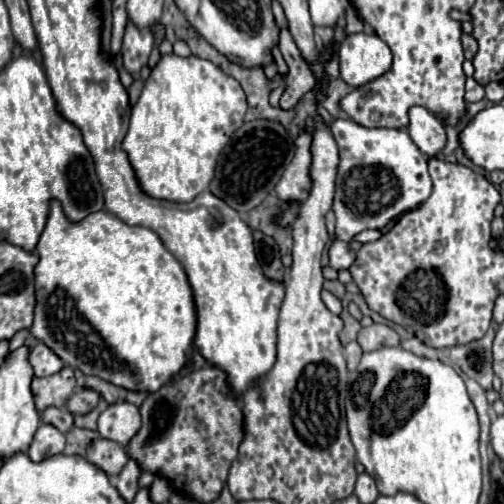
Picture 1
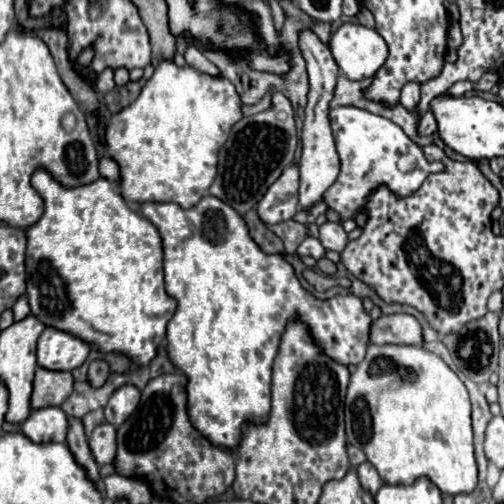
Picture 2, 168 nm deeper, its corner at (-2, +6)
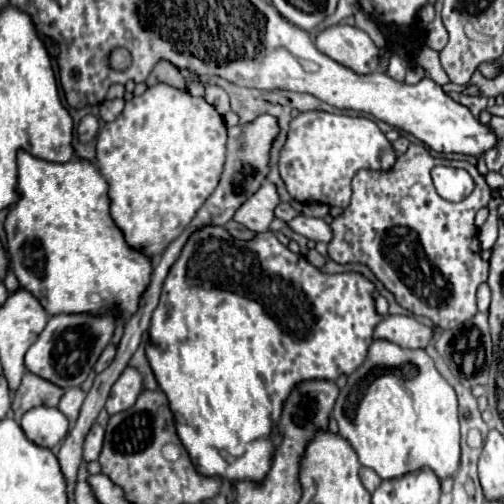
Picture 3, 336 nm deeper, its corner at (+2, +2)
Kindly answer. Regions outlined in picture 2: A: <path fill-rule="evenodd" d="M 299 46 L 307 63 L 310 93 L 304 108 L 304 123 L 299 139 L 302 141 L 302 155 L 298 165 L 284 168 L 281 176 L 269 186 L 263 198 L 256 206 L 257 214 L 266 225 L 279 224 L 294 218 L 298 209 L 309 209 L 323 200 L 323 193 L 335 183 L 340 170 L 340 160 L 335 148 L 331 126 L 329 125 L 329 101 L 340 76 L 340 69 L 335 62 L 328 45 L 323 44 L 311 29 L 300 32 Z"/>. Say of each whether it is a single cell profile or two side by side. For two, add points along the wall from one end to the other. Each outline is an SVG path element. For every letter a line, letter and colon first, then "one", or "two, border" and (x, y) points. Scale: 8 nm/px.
A: two, border (298, 165), (297, 205), (299, 207)

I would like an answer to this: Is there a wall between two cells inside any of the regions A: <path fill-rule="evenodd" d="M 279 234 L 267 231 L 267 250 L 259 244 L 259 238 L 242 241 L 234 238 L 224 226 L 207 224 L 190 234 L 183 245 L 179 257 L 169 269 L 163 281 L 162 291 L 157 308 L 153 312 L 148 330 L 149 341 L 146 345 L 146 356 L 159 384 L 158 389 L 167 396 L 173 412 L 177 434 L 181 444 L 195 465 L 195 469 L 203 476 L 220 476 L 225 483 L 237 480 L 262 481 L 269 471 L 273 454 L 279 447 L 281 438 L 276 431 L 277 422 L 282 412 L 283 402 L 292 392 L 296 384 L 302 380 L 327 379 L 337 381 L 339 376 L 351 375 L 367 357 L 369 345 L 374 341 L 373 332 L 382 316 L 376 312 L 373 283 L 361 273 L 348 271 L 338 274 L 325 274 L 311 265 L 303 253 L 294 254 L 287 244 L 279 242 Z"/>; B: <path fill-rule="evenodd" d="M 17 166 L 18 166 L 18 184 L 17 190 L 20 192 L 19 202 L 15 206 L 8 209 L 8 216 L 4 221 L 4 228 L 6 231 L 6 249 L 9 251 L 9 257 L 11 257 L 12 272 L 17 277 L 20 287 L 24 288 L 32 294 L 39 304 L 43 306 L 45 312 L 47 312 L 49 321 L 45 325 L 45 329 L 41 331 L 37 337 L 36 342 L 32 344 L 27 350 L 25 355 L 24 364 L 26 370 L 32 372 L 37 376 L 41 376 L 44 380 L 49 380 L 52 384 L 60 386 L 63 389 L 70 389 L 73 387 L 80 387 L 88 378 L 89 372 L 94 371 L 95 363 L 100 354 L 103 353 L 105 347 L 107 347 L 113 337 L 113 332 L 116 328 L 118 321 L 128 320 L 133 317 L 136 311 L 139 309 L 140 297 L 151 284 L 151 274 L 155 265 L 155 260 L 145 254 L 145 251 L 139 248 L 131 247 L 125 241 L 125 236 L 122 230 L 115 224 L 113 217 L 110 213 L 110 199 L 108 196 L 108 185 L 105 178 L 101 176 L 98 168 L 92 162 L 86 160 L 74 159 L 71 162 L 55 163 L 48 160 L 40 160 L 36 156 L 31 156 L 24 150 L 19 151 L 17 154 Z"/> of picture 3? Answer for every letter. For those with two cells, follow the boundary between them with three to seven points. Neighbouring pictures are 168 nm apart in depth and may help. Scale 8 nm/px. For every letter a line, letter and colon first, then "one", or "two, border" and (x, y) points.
A: one
B: two, border (50, 317), (59, 313), (86, 313), (93, 316), (109, 314), (116, 322)

